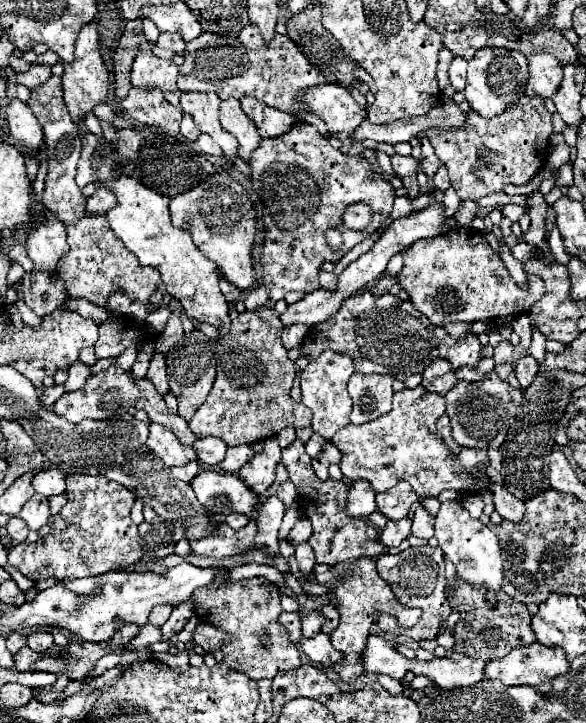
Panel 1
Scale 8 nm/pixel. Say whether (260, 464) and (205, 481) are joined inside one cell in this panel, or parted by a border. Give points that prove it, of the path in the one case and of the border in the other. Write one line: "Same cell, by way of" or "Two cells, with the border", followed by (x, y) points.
Two cells, with the border (237, 474), (246, 483), (246, 486), (248, 486), (248, 488), (250, 488), (250, 490), (253, 493), (256, 493), (261, 497)

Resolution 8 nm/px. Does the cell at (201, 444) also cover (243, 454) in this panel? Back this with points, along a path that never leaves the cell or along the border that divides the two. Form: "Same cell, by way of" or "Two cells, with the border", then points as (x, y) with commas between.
Two cells, with the border (216, 468), (220, 465), (220, 462), (224, 460), (226, 452), (228, 451), (229, 447)

